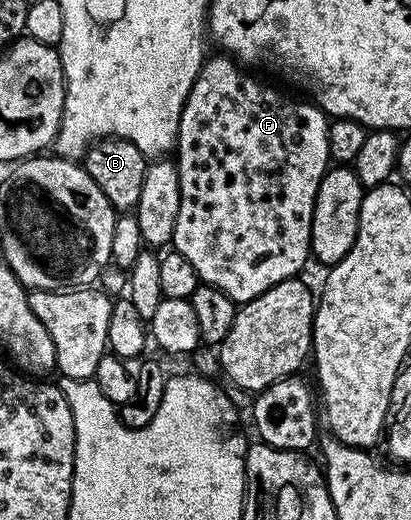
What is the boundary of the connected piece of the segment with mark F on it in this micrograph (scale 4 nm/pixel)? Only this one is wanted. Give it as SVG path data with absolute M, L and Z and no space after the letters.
M217 53L203 62L198 71L196 81L186 98L186 104L180 117L180 129L176 140L176 162L180 177L180 213L176 213L174 226L173 250L180 252L188 261L192 261L192 269L196 269L199 280L207 287L215 287L223 291L235 304L241 305L260 297L272 285L285 279L293 279L305 265L310 254L310 230L312 229L312 209L316 201L316 193L320 189L320 181L326 176L331 166L330 150L328 149L328 129L331 120L325 111L321 111L313 101L297 103L294 99L285 99L278 91L265 87L258 79L253 79L249 70L243 69L231 56Z

